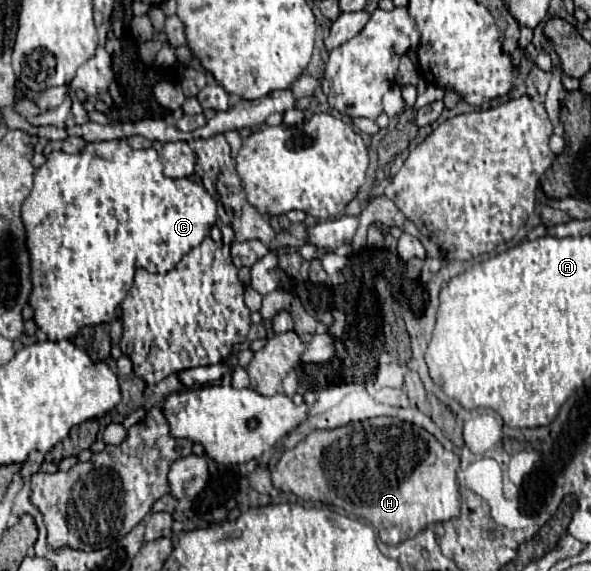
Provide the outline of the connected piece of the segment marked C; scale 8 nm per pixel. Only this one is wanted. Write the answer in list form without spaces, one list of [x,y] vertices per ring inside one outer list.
[[[110,140],[86,144],[82,154],[52,152],[46,164],[34,172],[32,192],[22,204],[22,222],[32,260],[34,322],[50,340],[72,340],[82,326],[112,320],[114,310],[132,288],[138,268],[164,274],[196,248],[216,222],[216,204],[200,184],[188,178],[166,178],[154,148],[134,150],[126,140]]]

